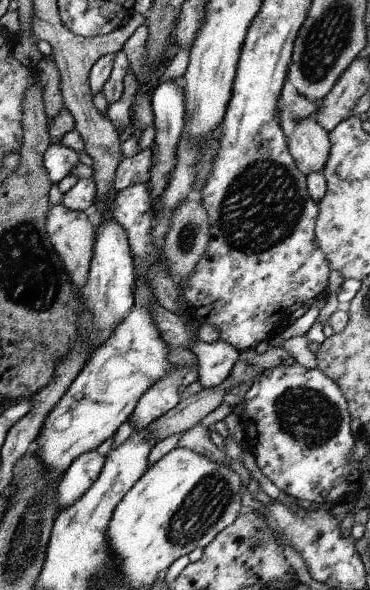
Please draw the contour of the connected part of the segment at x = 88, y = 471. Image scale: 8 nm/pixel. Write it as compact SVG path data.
M97 449L87 453L82 453L72 466L66 471L61 481L60 487L57 488L57 508L58 512L66 507L72 506L94 483L100 476L105 463L105 455L101 455Z

